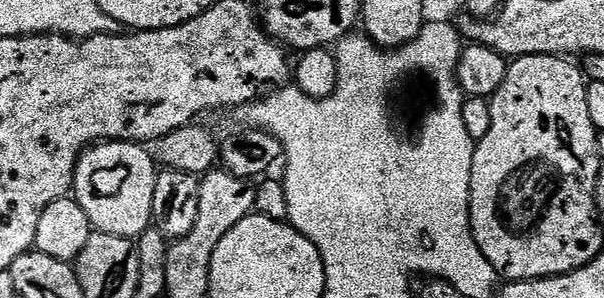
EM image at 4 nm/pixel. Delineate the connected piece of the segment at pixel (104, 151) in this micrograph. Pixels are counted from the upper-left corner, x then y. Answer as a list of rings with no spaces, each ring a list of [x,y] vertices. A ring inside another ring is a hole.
[[[107,142],[94,144],[78,157],[77,171],[73,173],[72,193],[77,203],[87,212],[87,220],[99,234],[123,236],[134,240],[141,237],[143,231],[153,226],[153,205],[155,204],[155,180],[159,167],[154,155],[149,154],[140,142]]]

